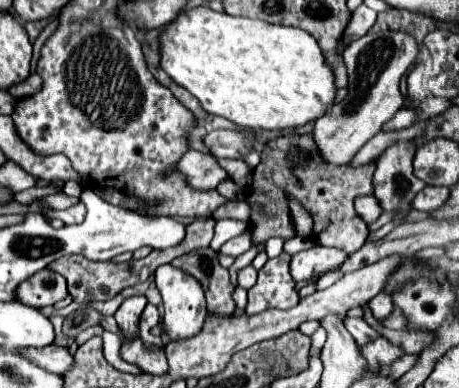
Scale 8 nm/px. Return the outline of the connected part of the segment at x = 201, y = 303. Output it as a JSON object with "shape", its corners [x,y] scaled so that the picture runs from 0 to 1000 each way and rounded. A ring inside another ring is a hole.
{"shape":[[[355,680],[338,696],[338,732],[355,763],[355,789],[359,789],[355,825],[359,825],[359,851],[373,861],[373,871],[390,876],[425,866],[438,851],[451,809],[451,773],[438,727],[416,706],[407,706],[403,696],[386,696],[373,680]]]}

